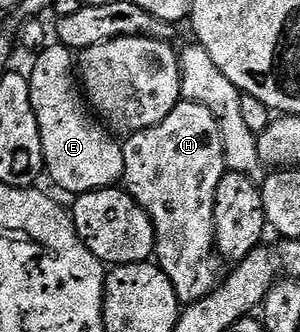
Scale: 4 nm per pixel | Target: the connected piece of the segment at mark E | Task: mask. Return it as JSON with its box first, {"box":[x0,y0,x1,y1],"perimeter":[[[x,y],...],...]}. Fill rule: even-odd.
{"box":[28,43,124,195],"perimeter":[[[52,43],[35,57],[28,86],[38,119],[47,176],[52,176],[53,183],[71,195],[113,188],[124,176],[124,150],[121,142],[116,142],[117,138],[90,112],[78,84],[73,50]]]}

